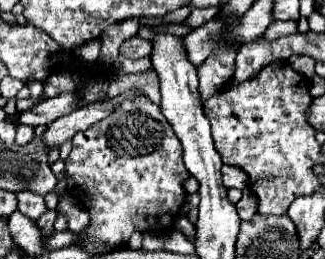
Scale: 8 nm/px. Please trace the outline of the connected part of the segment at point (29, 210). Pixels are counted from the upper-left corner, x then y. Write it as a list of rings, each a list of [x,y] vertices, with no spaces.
[[[19,191],[17,201],[19,201],[19,211],[33,221],[37,221],[47,211],[43,197],[33,191]]]

